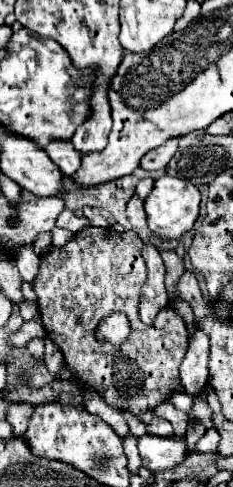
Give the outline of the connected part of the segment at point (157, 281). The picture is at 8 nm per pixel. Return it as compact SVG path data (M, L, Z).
M154 246L142 248L142 258L148 268L148 278L140 292L140 306L138 314L144 324L152 324L158 312L168 306L168 294L164 288L164 264L160 252Z

